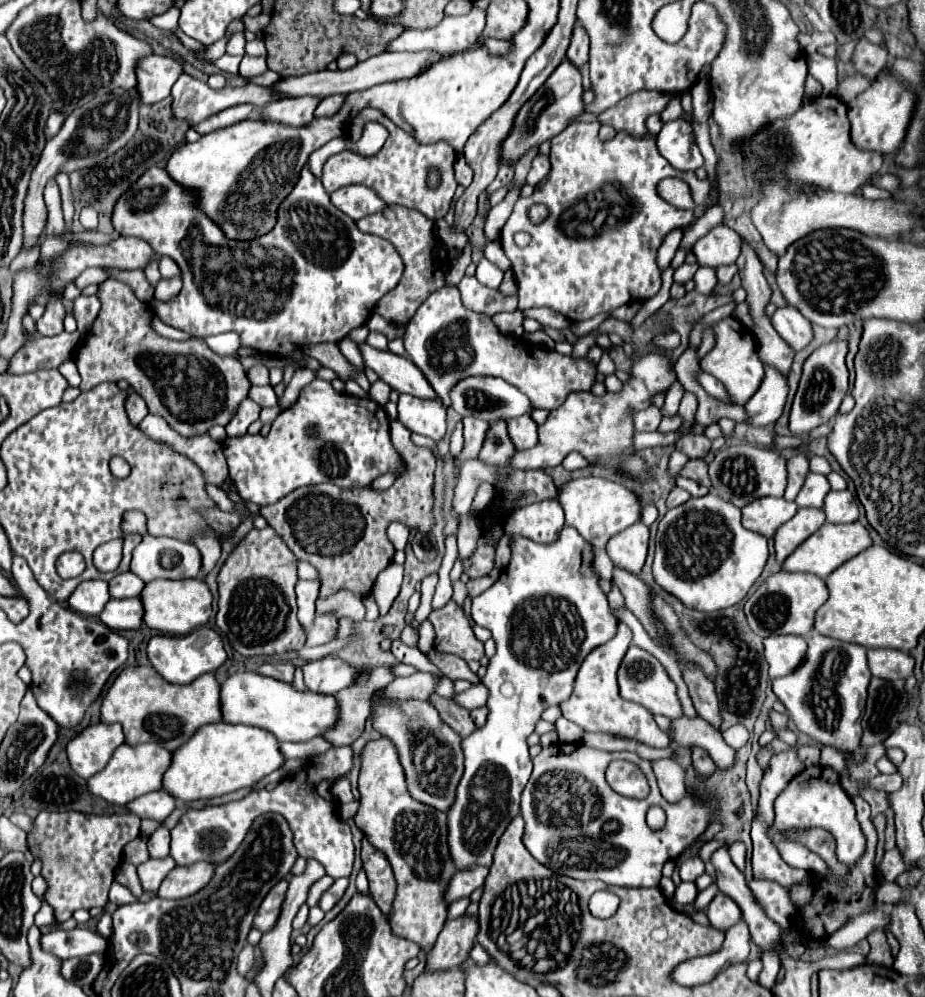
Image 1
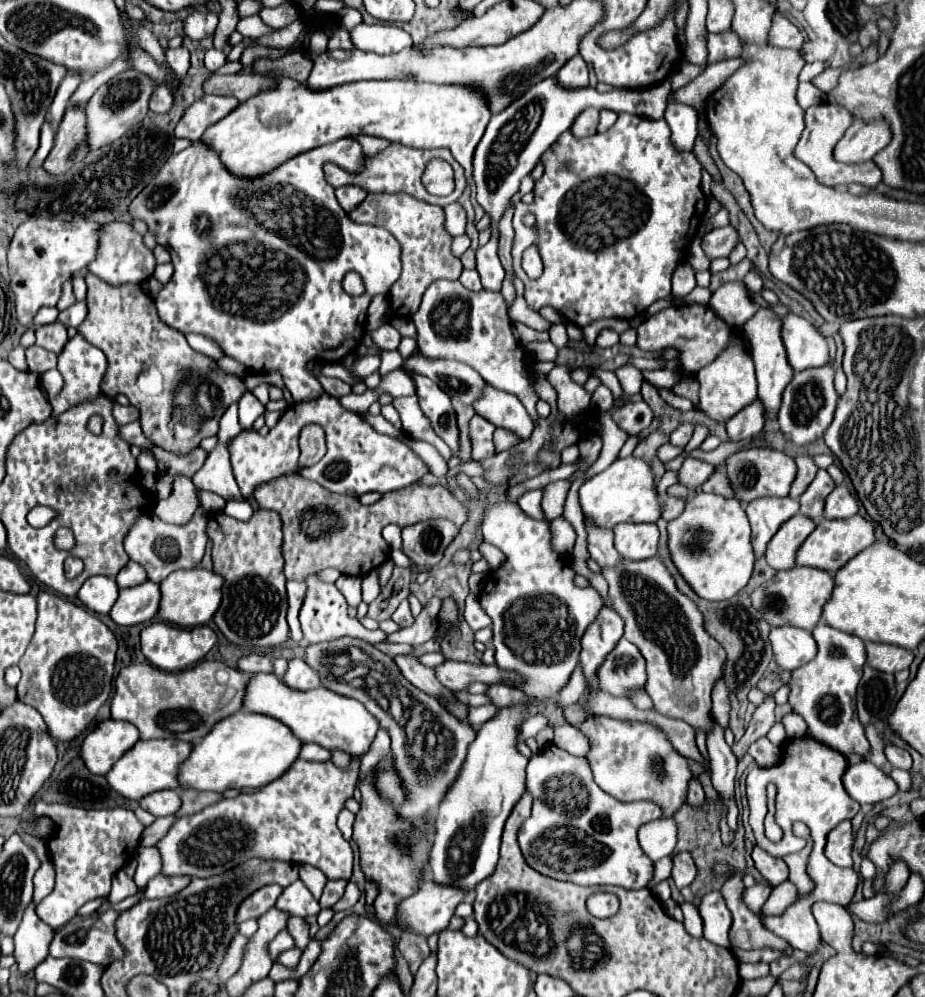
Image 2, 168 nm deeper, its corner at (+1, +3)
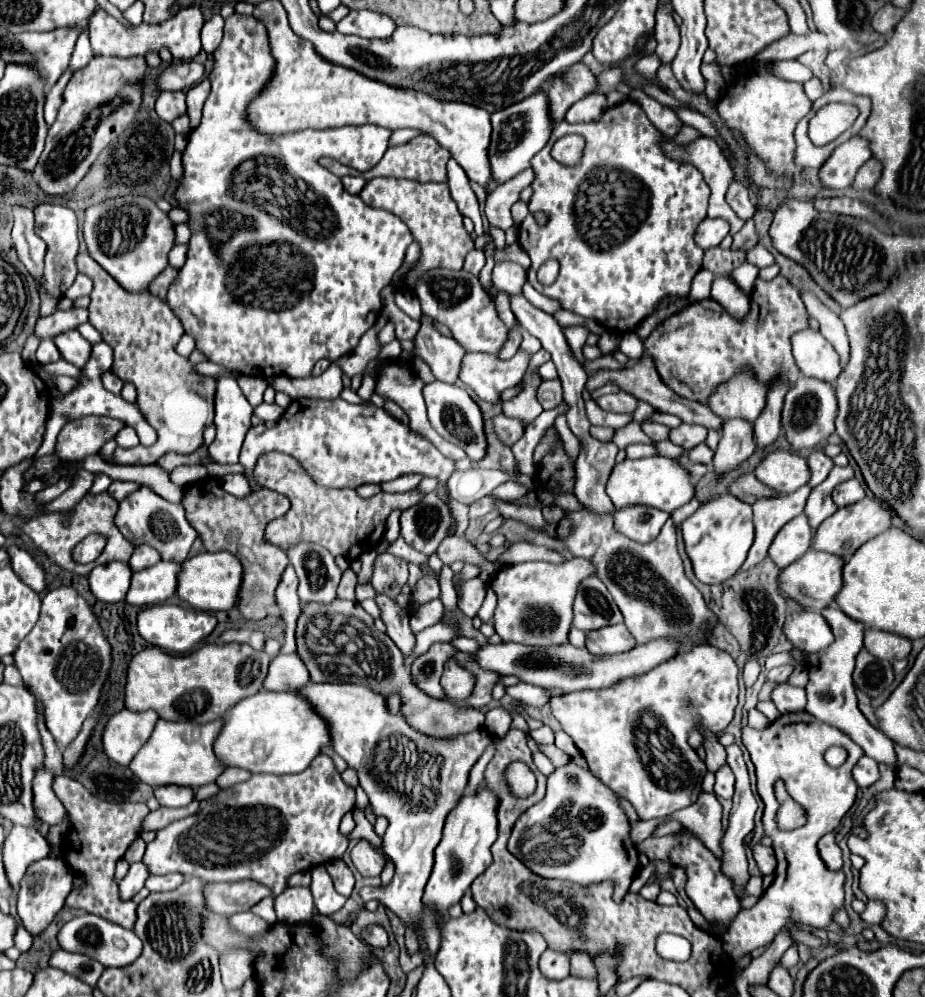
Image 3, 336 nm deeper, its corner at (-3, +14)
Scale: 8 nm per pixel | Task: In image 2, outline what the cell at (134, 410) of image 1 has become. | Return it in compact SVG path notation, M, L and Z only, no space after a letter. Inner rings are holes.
M116 403L114 405L114 419L118 421L118 425L132 423L132 421L138 421L138 411L132 405L120 405L120 403Z

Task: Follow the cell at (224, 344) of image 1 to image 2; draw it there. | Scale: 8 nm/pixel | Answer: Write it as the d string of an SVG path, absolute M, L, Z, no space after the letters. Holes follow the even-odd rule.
M186 335L188 339L188 345L194 349L194 351L200 351L212 359L222 359L224 357L224 351L220 351L220 347L216 347L216 343L212 343L208 337L204 335Z

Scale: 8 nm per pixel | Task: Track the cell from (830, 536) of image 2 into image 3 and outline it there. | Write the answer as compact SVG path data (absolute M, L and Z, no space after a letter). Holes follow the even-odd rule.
M864 498L852 506L840 508L836 514L832 514L828 520L824 520L820 524L820 528L816 530L812 548L822 550L822 552L830 552L830 554L836 554L836 556L842 556L844 560L848 560L864 542L882 534L890 526L892 526L890 512L880 502L876 502L872 498Z

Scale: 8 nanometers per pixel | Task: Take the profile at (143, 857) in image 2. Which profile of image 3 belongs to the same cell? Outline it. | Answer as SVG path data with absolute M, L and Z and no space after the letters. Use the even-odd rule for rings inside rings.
M136 862L130 866L128 874L118 882L120 900L132 900L132 896L144 886L144 880L148 878L148 870L142 862Z

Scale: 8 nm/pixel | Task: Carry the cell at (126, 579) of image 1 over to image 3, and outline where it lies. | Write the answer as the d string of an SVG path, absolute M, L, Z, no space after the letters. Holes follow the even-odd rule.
M142 544L142 546L136 546L132 558L130 558L130 568L136 572L136 570L144 570L144 568L150 568L154 566L156 562L160 562L160 552L152 550L152 546L148 544Z

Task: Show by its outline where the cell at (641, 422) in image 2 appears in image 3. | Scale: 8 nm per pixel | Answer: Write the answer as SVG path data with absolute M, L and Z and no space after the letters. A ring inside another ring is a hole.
M618 392L618 394L606 394L594 400L600 408L610 410L610 412L634 412L636 410L636 398L628 392Z

